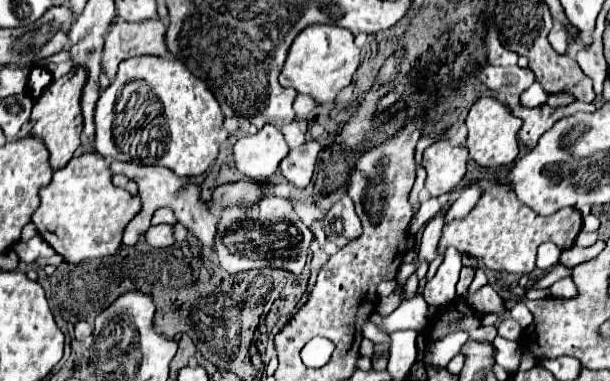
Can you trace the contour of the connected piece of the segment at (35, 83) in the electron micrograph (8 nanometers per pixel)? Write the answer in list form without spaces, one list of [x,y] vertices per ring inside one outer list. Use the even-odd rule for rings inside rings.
[[[34,65],[32,71],[30,71],[30,77],[28,77],[28,87],[26,87],[26,93],[30,97],[38,97],[44,87],[52,81],[52,75],[46,67],[40,67],[40,65]]]

